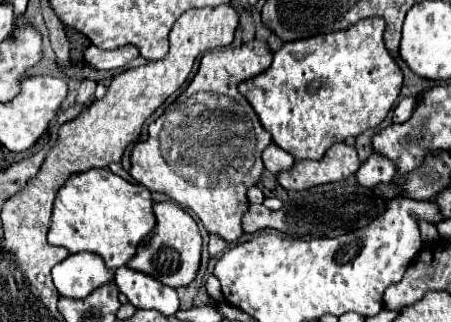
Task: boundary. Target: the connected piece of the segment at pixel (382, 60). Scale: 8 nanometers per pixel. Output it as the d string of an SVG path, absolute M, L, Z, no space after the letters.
M368 17L346 31L284 43L282 49L274 53L274 61L264 73L240 85L240 93L250 101L262 121L262 127L272 133L272 139L278 147L294 155L298 161L322 159L328 147L334 143L340 143L346 137L358 137L366 129L372 129L384 121L402 87L402 71L390 57L382 39L384 29L384 19Z

